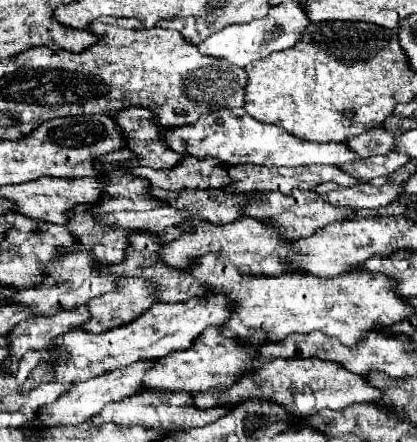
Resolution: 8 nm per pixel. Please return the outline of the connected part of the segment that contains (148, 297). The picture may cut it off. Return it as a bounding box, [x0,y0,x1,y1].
[80,278,156,334]

